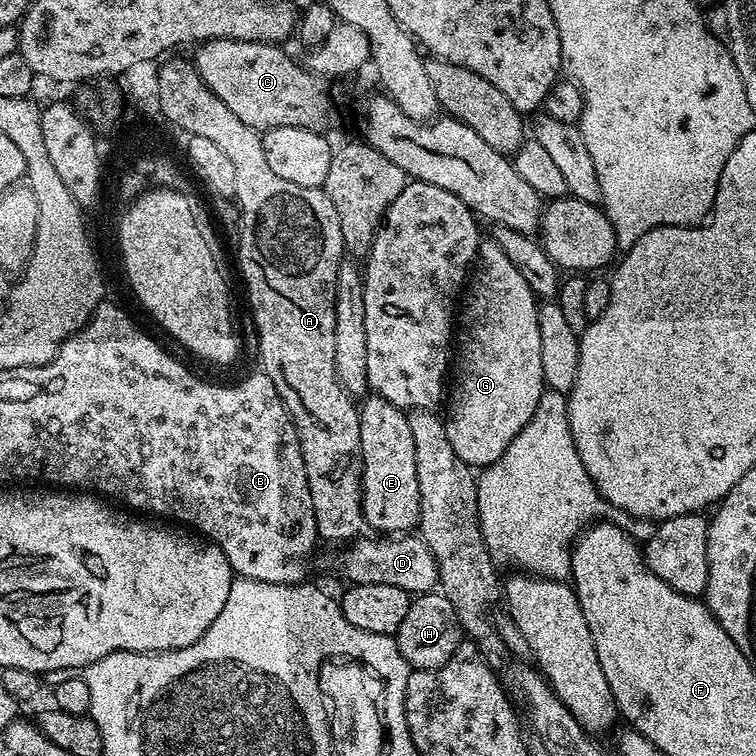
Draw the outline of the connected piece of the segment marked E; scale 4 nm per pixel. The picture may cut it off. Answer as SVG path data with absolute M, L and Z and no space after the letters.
M375 394L363 397L358 411L362 434L360 509L364 511L365 525L376 534L411 533L420 523L420 495L408 412Z

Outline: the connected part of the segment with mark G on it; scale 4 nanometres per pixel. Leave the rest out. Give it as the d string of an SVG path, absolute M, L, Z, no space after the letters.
M491 238L485 239L480 245L478 263L471 273L470 283L467 285L466 295L463 297L462 307L458 312L459 327L461 324L464 329L462 329L461 332L459 329L458 343L454 348L454 376L456 372L456 381L454 381L453 384L451 381L450 391L446 396L449 404L448 416L446 415L446 419L444 420L446 438L450 438L450 446L454 446L454 454L458 454L458 458L462 458L462 462L466 462L473 469L483 470L487 468L489 464L493 464L498 458L502 458L506 446L510 446L510 442L524 429L526 422L530 422L530 418L534 414L534 410L540 401L540 396L546 390L544 375L542 374L542 342L538 339L537 307L538 297L530 290L530 286L526 286L526 278L522 278L522 274L518 274L518 266L514 266L514 262L510 262L510 258L506 258L506 254L496 245L495 240Z

